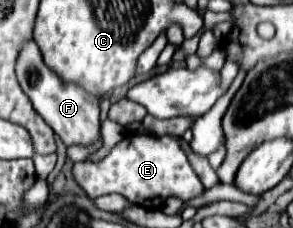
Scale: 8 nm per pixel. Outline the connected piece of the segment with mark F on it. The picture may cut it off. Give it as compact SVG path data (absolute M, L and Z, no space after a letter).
M28 41L18 57L18 65L16 65L16 75L20 81L22 91L30 97L34 109L44 117L44 121L54 129L56 135L60 135L60 139L64 141L66 147L70 145L92 145L100 139L100 107L98 107L98 99L90 93L86 93L84 89L80 89L78 85L70 85L64 83L56 73L52 73L44 61L42 55L38 51L38 45L34 41Z

